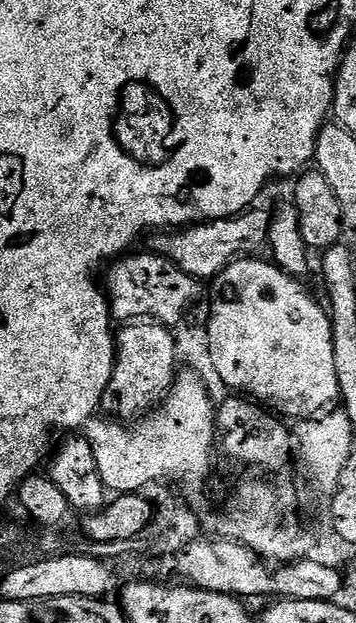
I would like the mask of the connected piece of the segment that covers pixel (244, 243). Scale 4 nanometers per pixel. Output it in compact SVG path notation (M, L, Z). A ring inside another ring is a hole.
M246 209L240 215L231 215L224 219L211 219L208 223L195 223L181 229L162 229L157 232L154 239L153 254L163 255L168 261L172 261L184 273L191 275L199 281L213 281L235 259L254 257L267 246L270 237L271 212L258 211L259 209Z

